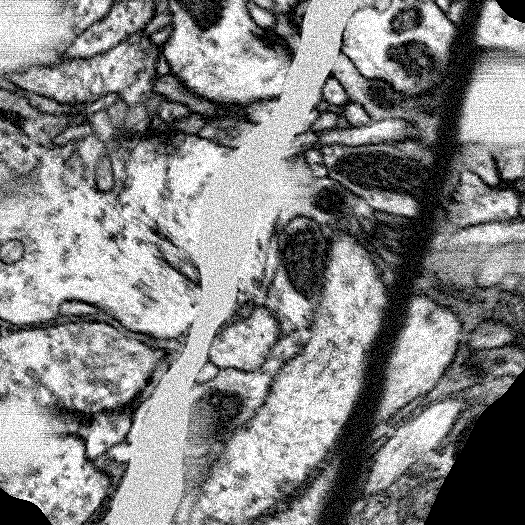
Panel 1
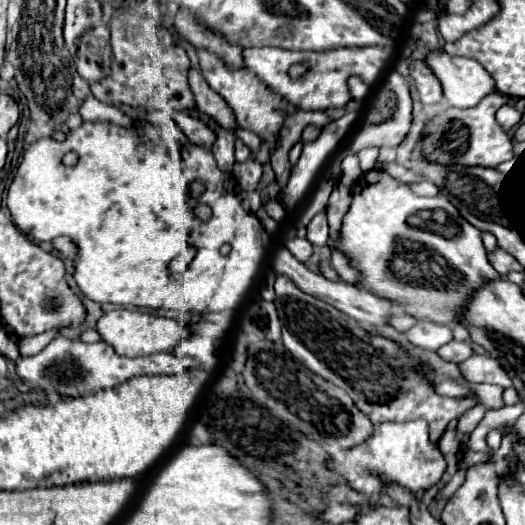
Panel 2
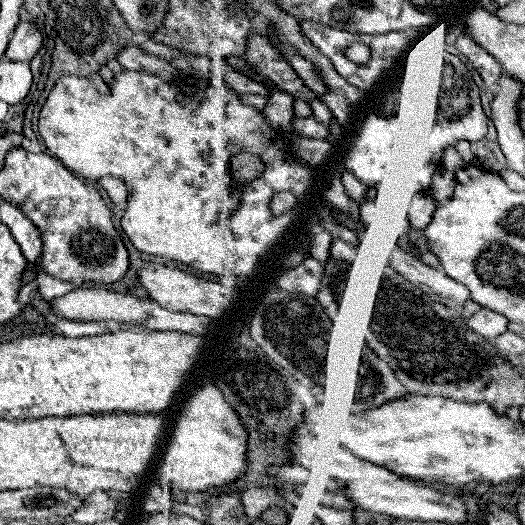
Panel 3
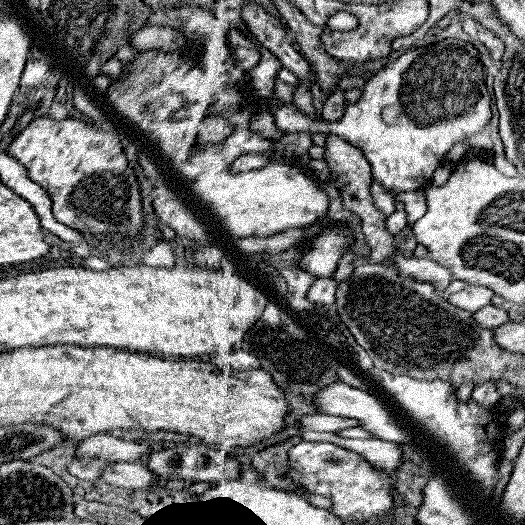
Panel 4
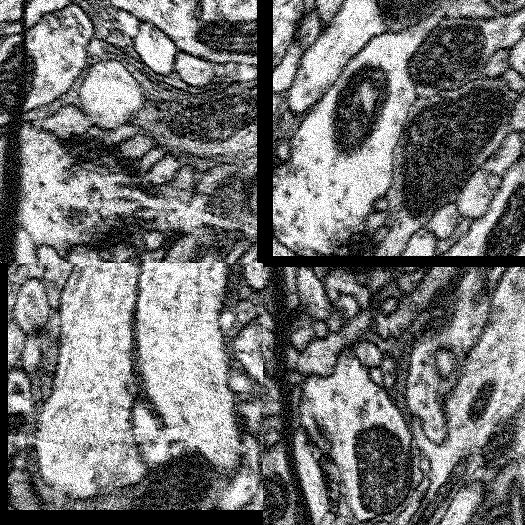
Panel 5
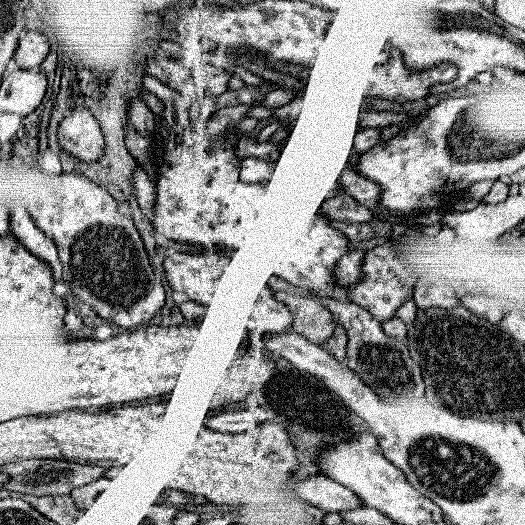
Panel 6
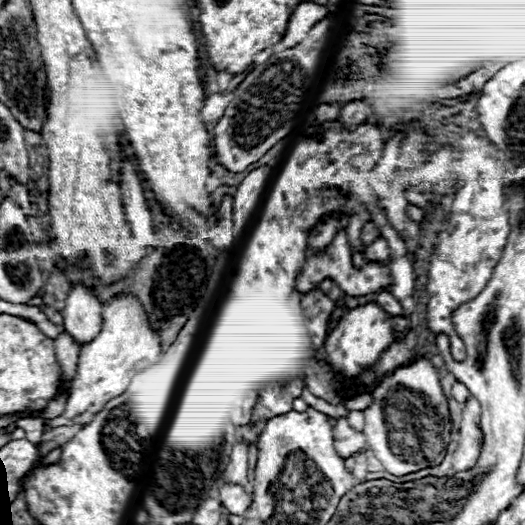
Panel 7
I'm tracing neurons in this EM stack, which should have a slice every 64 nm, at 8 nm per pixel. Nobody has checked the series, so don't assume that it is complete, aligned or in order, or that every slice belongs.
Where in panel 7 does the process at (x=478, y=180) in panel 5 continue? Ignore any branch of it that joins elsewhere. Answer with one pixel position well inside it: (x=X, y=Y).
(x=235, y=499)

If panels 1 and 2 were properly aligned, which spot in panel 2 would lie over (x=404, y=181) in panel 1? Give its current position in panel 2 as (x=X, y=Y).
(x=327, y=344)

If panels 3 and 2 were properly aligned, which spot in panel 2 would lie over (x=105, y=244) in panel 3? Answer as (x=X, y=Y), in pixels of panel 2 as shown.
(x=66, y=301)

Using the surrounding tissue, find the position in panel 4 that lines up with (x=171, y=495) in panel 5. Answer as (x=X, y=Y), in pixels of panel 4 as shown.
(x=271, y=351)

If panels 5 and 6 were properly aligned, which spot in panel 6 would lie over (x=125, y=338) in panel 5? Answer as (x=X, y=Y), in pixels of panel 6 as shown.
(x=125, y=412)

